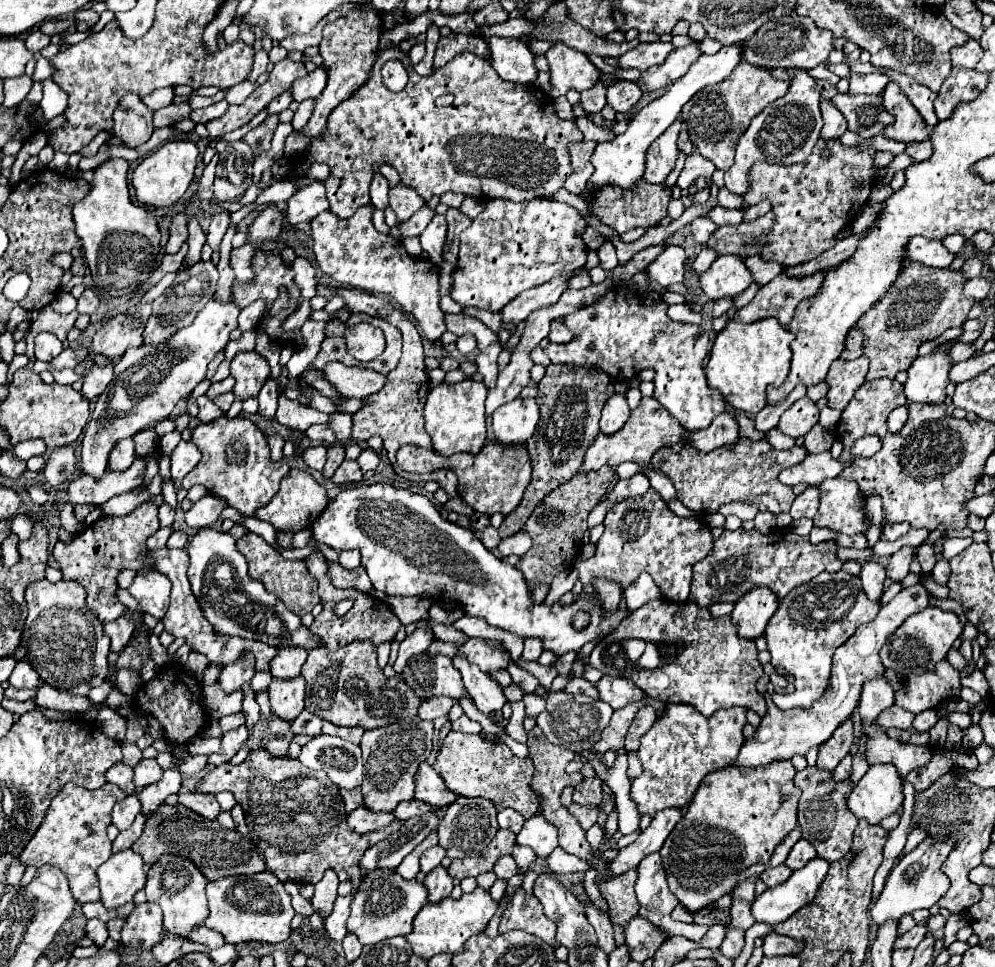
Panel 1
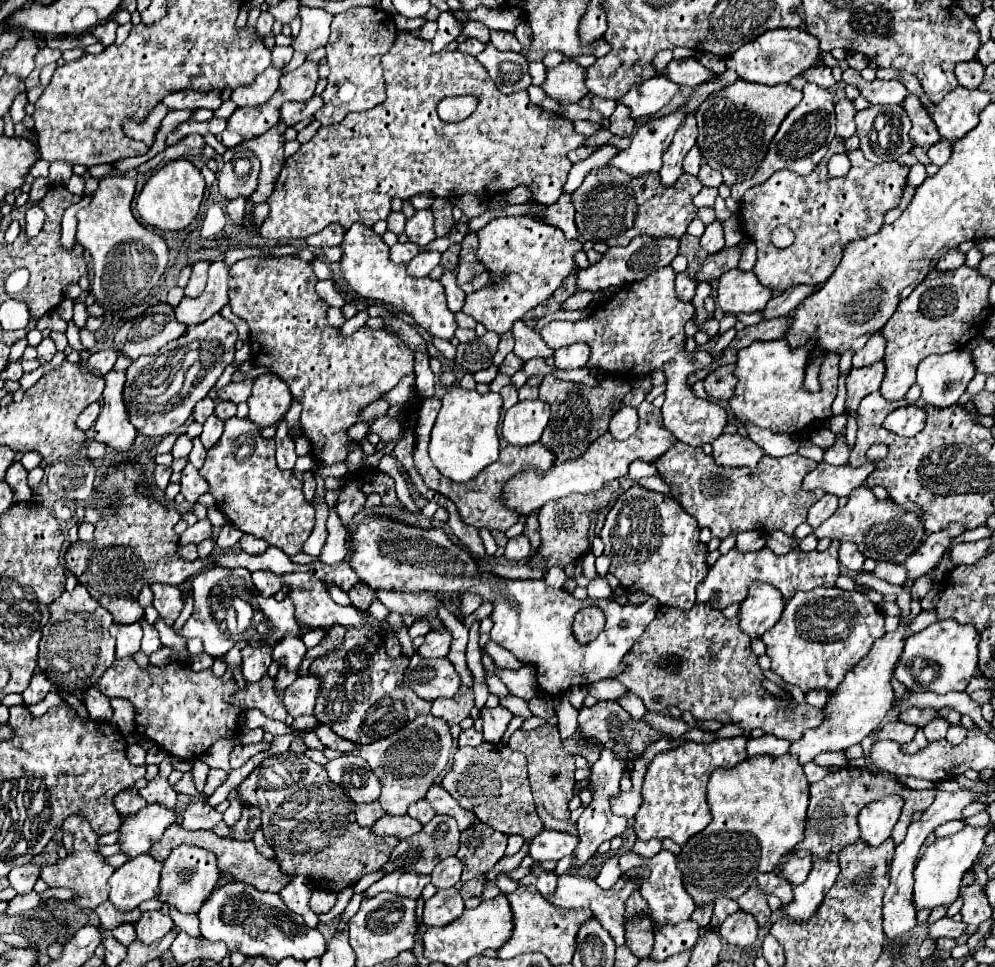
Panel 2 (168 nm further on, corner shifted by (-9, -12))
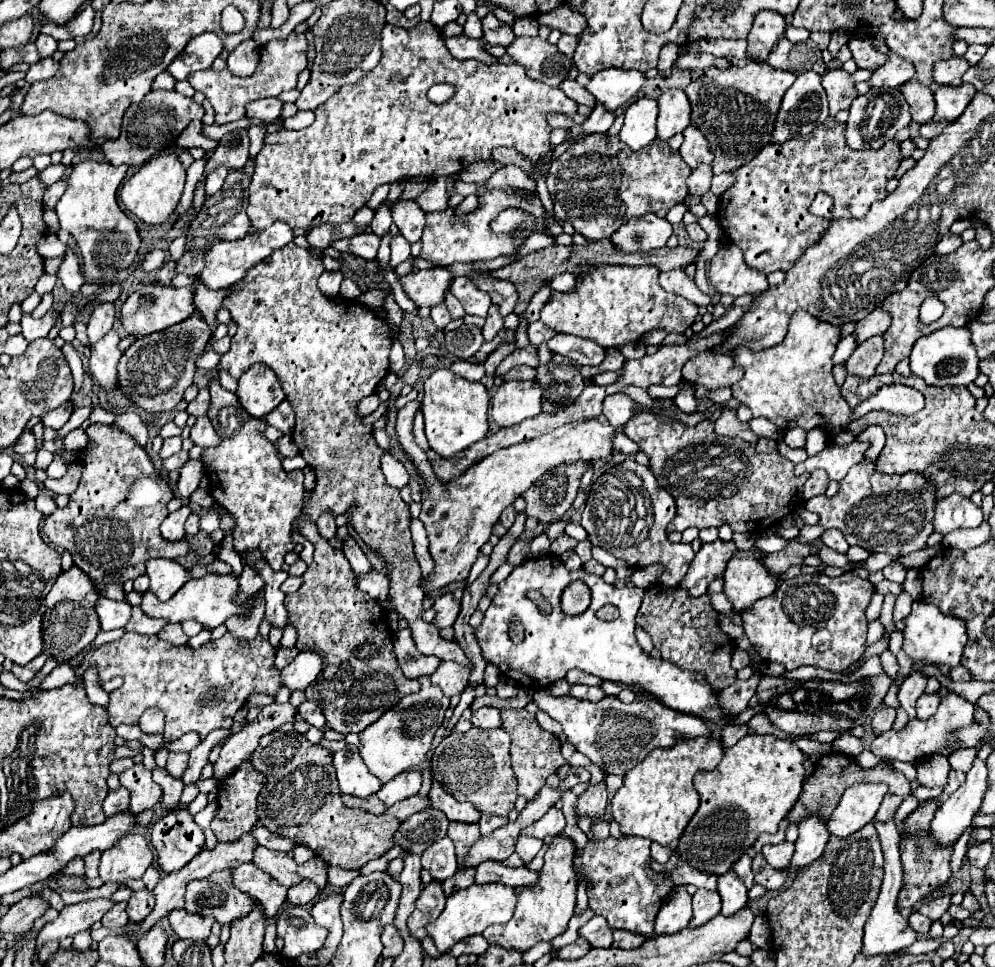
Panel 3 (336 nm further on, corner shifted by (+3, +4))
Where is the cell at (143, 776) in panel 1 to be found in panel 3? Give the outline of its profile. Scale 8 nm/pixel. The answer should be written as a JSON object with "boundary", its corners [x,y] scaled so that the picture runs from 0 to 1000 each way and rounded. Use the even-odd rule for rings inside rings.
{"boundary":[[[135,790],[133,794],[125,796],[121,800],[121,809],[125,815],[131,817],[131,840],[139,842],[147,836],[153,836],[157,829],[161,829],[163,819],[161,813],[155,811],[153,800],[149,794],[145,794],[145,790]]]}

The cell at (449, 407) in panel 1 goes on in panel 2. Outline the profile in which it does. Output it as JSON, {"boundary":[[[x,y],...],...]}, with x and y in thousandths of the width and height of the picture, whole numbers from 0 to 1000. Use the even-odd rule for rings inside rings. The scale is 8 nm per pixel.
{"boundary":[[[454,399],[444,412],[444,422],[440,426],[438,438],[434,443],[432,474],[436,482],[456,498],[470,498],[490,480],[501,474],[501,449],[498,441],[503,434],[505,412],[498,405],[482,407],[478,403],[466,403]]]}

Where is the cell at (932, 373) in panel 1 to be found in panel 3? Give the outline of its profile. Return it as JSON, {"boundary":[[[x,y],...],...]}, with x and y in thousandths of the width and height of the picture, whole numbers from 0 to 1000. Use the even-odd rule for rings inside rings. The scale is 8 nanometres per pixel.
{"boundary":[[[949,337],[933,347],[927,347],[915,366],[915,383],[937,399],[973,399],[983,389],[983,368],[977,356],[977,345],[971,337]]]}

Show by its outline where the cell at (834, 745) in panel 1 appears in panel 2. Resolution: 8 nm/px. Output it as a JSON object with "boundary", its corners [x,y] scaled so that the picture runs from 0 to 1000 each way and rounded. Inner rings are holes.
{"boundary":[[[812,788],[812,790],[808,792],[808,800],[810,800],[812,809],[824,809],[824,807],[828,807],[832,800],[838,800],[838,798],[842,798],[842,796],[844,796],[842,792],[826,794],[826,792],[820,792],[818,788]]]}

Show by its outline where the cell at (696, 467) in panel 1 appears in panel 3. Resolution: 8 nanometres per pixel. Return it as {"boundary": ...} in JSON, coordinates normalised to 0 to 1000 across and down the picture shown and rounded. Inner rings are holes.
{"boundary":[[[645,424],[635,434],[631,434],[625,447],[633,455],[637,455],[647,469],[651,469],[653,486],[657,488],[661,501],[671,507],[679,517],[681,529],[679,536],[671,542],[671,552],[677,548],[687,550],[693,544],[706,548],[714,544],[724,546],[726,542],[732,542],[738,550],[766,550],[784,542],[786,536],[808,523],[806,505],[812,496],[812,490],[800,492],[798,480],[780,465],[780,457],[774,453],[764,453],[760,461],[754,461],[744,453],[722,451],[714,434],[708,434],[697,443],[691,443],[687,438],[675,441],[651,424]]]}

